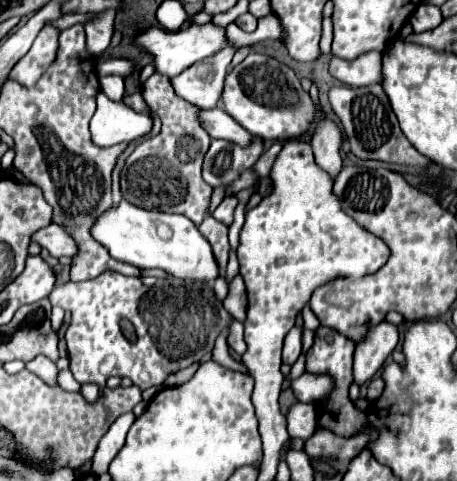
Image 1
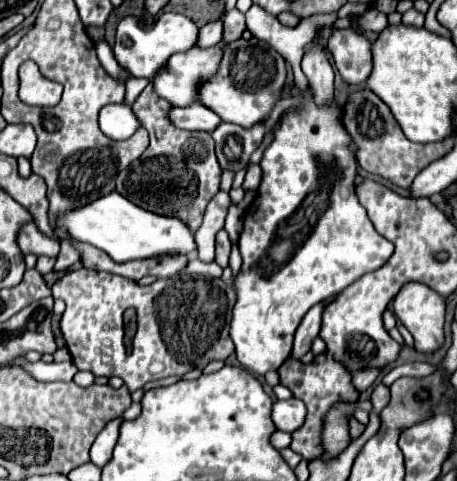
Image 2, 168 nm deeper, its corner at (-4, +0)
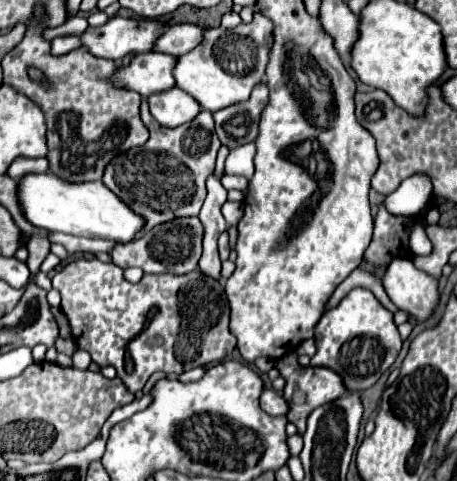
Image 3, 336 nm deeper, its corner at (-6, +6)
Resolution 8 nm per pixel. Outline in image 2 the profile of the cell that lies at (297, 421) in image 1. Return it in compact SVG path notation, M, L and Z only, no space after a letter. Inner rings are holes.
M292 397L288 401L276 401L274 409L272 409L272 421L274 421L276 429L288 431L288 433L292 433L292 431L296 431L296 427L304 425L304 415L306 415L306 407L296 397Z

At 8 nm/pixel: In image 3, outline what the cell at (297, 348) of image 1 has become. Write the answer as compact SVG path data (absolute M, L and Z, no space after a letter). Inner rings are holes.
M364 267L354 269L354 271L350 273L350 277L346 277L346 279L338 285L338 289L336 289L336 291L334 291L334 295L330 297L330 301L328 301L330 305L328 305L326 309L336 307L336 305L340 303L340 299L342 299L348 291L352 291L354 287L366 287L366 289L370 289L370 291L378 297L378 301L380 301L388 311L396 313L396 307L394 307L394 303L388 299L386 291L384 291L384 287L382 287L380 277L376 277L372 271L368 271L368 269L364 269Z

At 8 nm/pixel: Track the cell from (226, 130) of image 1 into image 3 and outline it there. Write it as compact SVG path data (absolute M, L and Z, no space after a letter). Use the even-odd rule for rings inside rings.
M178 87L154 93L146 97L146 101L154 119L164 127L178 127L192 121L200 113L200 105L188 93L182 93Z

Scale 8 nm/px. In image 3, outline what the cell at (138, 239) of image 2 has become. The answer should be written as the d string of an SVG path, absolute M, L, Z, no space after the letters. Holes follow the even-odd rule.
M28 173L16 185L16 195L24 217L38 229L60 231L68 235L94 237L94 239L114 239L128 243L134 239L136 231L144 227L144 219L136 215L128 205L124 205L108 187L100 181L70 183L54 177L54 173Z

